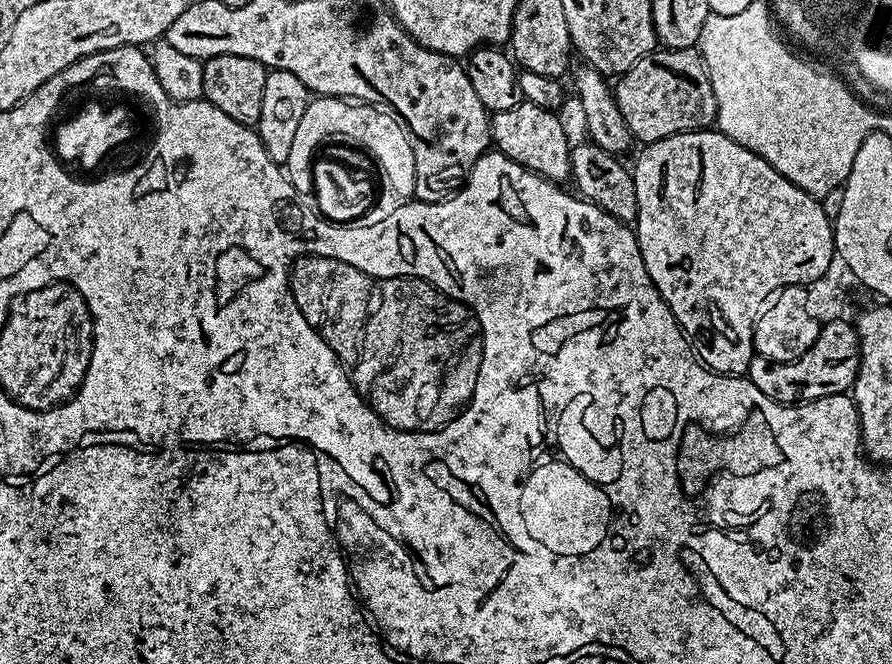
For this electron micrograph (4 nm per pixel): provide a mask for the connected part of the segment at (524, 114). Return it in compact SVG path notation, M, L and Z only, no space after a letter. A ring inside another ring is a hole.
M525 102L514 106L514 110L491 113L490 123L495 151L518 162L523 168L537 172L539 176L545 176L547 180L564 182L571 177L572 148L567 144L562 122L555 111L552 113L550 109L543 108L540 104Z

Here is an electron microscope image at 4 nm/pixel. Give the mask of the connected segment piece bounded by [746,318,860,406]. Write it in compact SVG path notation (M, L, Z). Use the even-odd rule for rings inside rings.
M841 318L836 321L821 323L817 340L801 357L794 361L786 361L784 364L772 363L765 357L753 355L746 376L747 379L754 382L754 386L758 386L758 390L762 390L762 394L766 394L780 404L791 406L801 402L821 400L827 396L845 395L851 389L853 382L856 381L859 369L860 339L856 334L856 325L851 319Z

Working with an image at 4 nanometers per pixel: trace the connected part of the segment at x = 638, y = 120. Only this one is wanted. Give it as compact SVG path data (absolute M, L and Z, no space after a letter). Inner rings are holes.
M695 47L657 50L638 58L630 70L615 81L618 110L641 145L653 144L683 132L702 132L716 122L716 99L704 57Z

